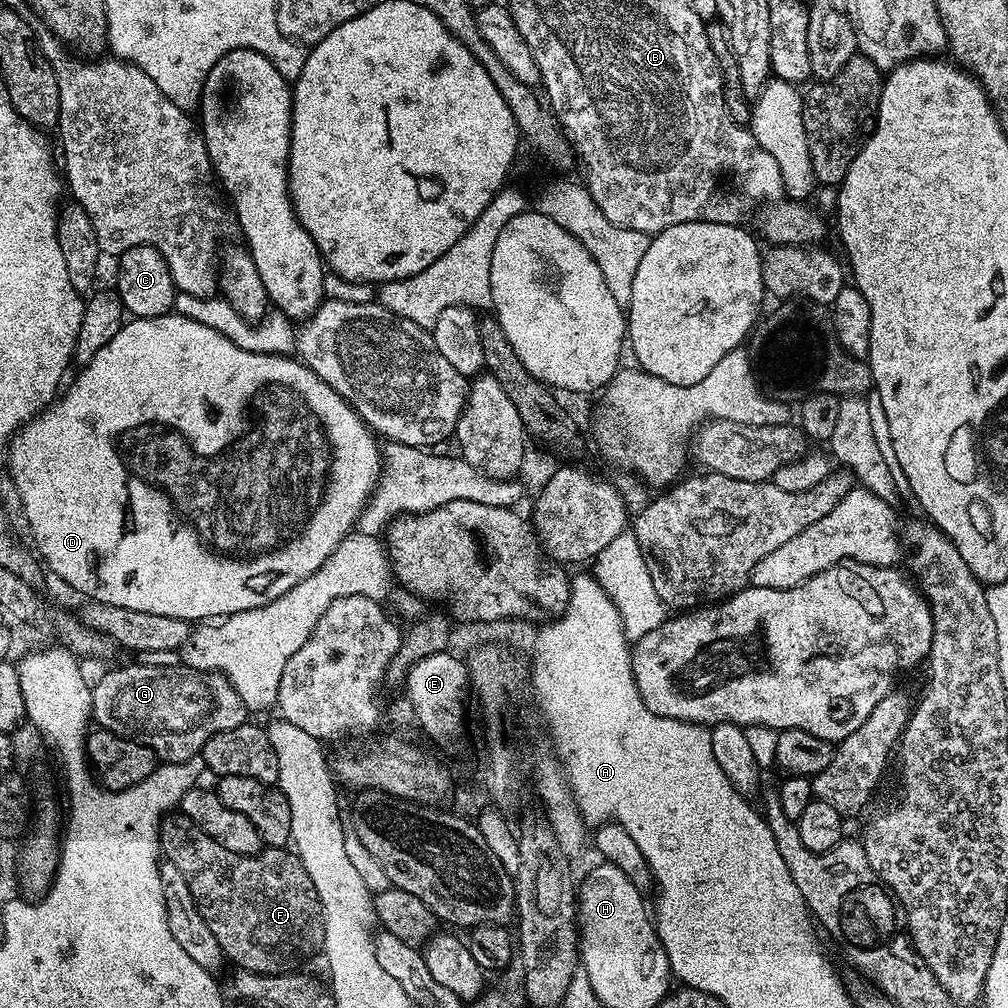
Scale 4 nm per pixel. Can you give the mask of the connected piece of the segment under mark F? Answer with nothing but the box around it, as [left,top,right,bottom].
[160,812,324,976]

